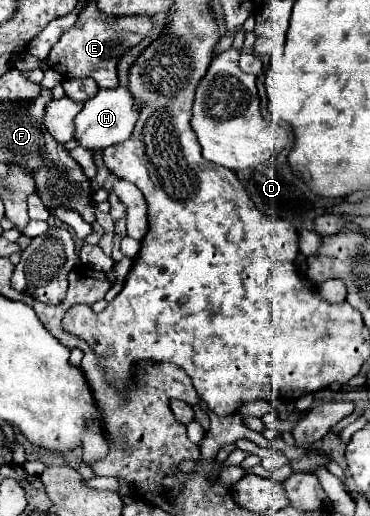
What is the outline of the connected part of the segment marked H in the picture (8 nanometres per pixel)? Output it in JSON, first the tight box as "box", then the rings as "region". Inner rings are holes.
{"box":[75,86,139,152],"region":[[[117,86],[113,90],[99,90],[99,94],[87,100],[83,104],[83,110],[75,116],[75,140],[79,142],[79,146],[91,152],[121,144],[131,136],[133,126],[137,122],[137,114],[139,110],[135,110],[135,100],[125,86]]]}

